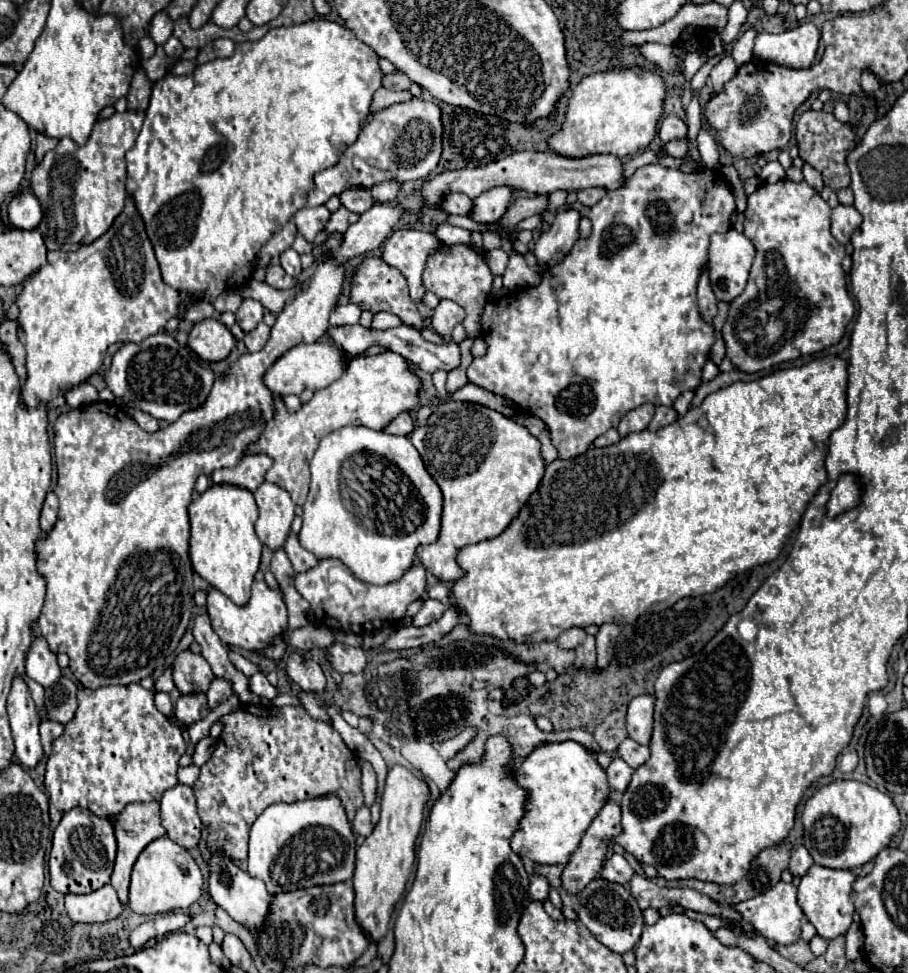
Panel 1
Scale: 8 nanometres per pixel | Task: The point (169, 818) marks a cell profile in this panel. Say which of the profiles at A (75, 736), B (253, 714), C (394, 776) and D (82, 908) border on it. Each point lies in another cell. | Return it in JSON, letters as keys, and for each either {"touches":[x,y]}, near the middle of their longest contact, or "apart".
{"A":{"touches":[167,789]},"B":{"touches":[196,805]},"C":"apart","D":"apart"}

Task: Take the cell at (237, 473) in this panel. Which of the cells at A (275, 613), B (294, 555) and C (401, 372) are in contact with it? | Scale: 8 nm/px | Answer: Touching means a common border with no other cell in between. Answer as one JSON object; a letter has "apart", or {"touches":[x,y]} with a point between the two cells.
{"A":"apart","B":"apart","C":{"touches":[265,454]}}

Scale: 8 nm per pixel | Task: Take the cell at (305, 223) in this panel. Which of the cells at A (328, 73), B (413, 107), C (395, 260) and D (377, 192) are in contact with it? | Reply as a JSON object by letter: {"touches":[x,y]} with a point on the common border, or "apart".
{"A":{"touches":[297,211]},"B":{"touches":[315,206]},"C":"apart","D":"apart"}

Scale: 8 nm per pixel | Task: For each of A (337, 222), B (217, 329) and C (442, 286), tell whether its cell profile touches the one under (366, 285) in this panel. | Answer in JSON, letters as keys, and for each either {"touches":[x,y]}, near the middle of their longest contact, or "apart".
{"A":"apart","B":"apart","C":"apart"}

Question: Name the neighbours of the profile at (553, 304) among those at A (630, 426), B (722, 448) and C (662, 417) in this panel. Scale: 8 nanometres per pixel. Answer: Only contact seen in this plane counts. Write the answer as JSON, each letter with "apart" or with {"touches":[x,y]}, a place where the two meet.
{"A":{"touches":[635,408]},"B":{"touches":[575,456]},"C":{"touches":[663,405]}}

